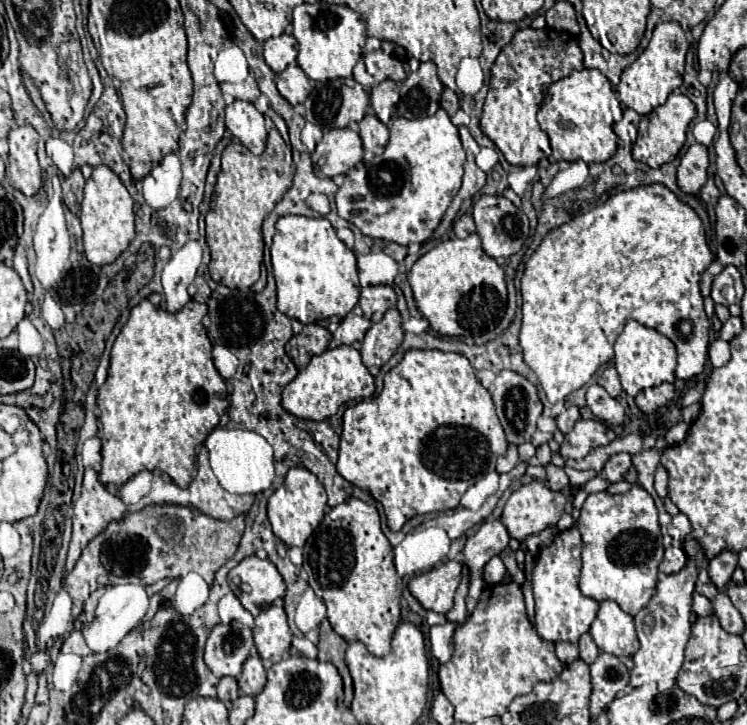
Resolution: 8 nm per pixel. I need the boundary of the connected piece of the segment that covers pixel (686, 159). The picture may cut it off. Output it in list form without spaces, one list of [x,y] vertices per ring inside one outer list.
[[[700,143],[690,145],[678,165],[678,185],[684,193],[698,193],[708,179],[708,149]]]

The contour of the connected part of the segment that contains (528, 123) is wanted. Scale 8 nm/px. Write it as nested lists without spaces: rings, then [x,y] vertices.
[[[550,27],[518,29],[512,41],[500,51],[490,71],[480,129],[494,141],[510,165],[536,165],[542,157],[552,153],[548,135],[538,127],[536,121],[540,97],[544,97],[554,81],[560,81],[582,67],[584,55],[578,39],[574,39],[570,33],[554,31]]]

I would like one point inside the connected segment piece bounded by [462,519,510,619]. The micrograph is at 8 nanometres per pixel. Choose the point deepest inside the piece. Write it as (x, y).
(492, 537)

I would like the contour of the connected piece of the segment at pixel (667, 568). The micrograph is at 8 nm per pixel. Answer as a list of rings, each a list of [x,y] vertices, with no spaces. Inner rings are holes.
[[[672,545],[672,547],[666,549],[664,559],[662,559],[662,563],[660,563],[658,569],[660,569],[662,573],[670,575],[670,573],[680,571],[680,569],[684,567],[684,563],[686,563],[686,555],[684,555],[684,551],[682,551],[678,545]]]

